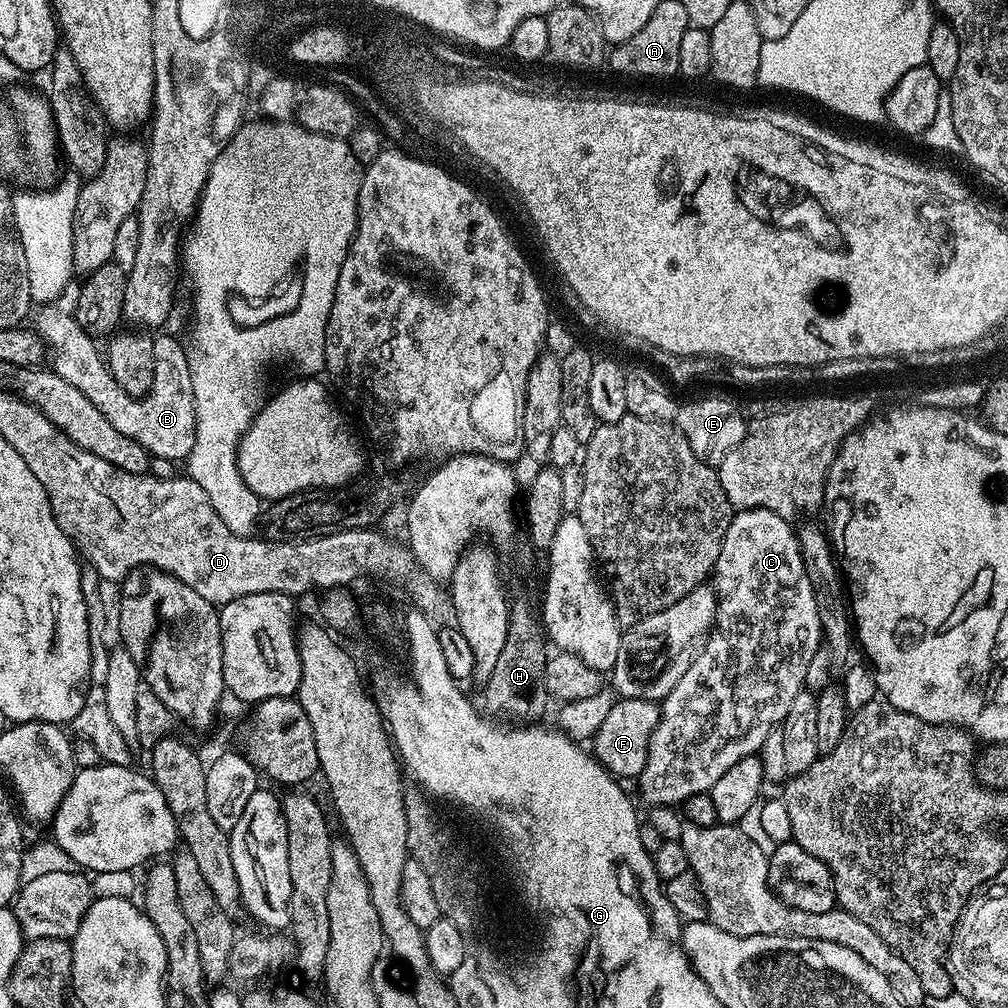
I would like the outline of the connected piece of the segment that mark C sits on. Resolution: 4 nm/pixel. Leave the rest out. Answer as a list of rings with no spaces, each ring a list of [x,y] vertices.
[[[745,508],[733,515],[730,526],[726,530],[726,538],[722,542],[722,550],[718,554],[718,562],[712,567],[710,583],[716,589],[715,625],[708,633],[703,649],[697,652],[690,670],[682,674],[678,686],[674,686],[674,690],[670,690],[670,694],[665,696],[660,704],[660,721],[658,726],[654,726],[646,766],[638,778],[640,792],[644,795],[645,805],[648,806],[658,804],[680,806],[686,798],[690,798],[690,794],[711,792],[714,782],[718,782],[718,778],[722,778],[722,774],[726,774],[726,770],[730,770],[734,762],[742,762],[742,758],[757,755],[762,742],[766,742],[768,735],[777,731],[780,723],[786,718],[786,710],[790,710],[795,695],[805,691],[806,666],[810,666],[810,658],[814,658],[814,654],[822,647],[818,606],[814,602],[814,590],[810,590],[810,578],[806,578],[806,566],[802,562],[800,544],[796,540],[793,525],[787,520],[778,518],[778,514],[765,508]]]

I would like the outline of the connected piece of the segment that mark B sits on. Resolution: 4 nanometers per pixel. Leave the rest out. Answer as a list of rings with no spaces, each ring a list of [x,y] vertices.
[[[56,306],[45,307],[41,312],[44,313],[41,314],[40,321],[34,325],[34,328],[50,349],[50,360],[52,356],[51,371],[58,373],[62,378],[66,378],[66,382],[70,382],[70,386],[78,386],[78,390],[82,390],[82,394],[86,394],[86,398],[90,398],[90,402],[94,402],[94,406],[98,406],[98,410],[102,410],[102,414],[106,414],[106,418],[110,418],[110,423],[120,433],[126,434],[126,438],[134,438],[134,442],[138,442],[138,446],[142,446],[148,451],[149,457],[156,459],[157,456],[160,460],[187,461],[195,444],[194,393],[193,383],[190,382],[189,349],[185,345],[183,348],[172,336],[159,337],[157,335],[154,340],[156,361],[154,362],[152,389],[146,395],[137,398],[126,394],[126,390],[122,390],[122,386],[118,386],[118,382],[114,382],[101,349],[100,352],[96,349],[97,341],[88,336],[86,330],[82,330],[82,326],[76,321],[75,315],[68,313],[67,316],[66,313],[59,312]]]

